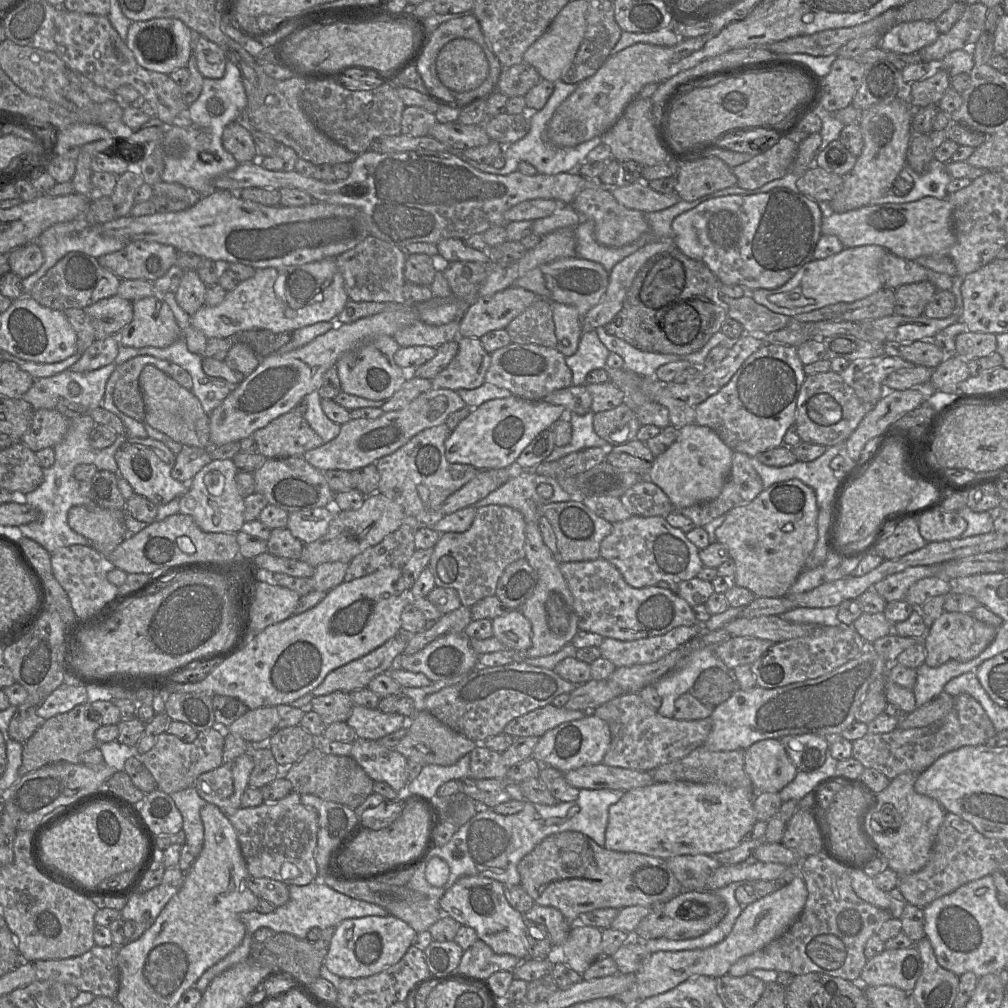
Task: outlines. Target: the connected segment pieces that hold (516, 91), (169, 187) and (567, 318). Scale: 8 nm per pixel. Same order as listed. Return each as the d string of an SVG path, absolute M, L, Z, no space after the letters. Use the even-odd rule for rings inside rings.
M522 62L509 68L502 67L498 81L499 92L508 97L524 97L541 80L539 72L529 64Z
M161 181L152 186L152 200L159 213L185 210L195 205L202 197L198 192L177 183Z
M552 303L553 321L557 338L556 349L565 357L577 352L583 334L581 317L575 306L563 303Z

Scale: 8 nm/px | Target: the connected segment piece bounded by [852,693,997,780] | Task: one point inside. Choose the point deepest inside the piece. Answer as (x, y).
(899, 751)

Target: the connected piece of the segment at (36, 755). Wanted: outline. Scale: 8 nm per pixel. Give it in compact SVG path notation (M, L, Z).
M87 702L76 705L68 712L46 719L34 734L23 743L19 777L53 763L80 763L81 754L98 746L95 732L101 725L89 718L90 710L91 706Z

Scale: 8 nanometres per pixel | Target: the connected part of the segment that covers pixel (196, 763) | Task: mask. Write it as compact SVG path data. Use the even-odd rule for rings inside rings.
M216 722L213 727L198 732L197 738L190 743L184 742L177 736L164 732L159 735L156 744L146 753L138 755L136 757L141 761L144 766L152 774L156 781L157 789L167 793L172 794L177 791L184 790L189 787L193 787L196 779L203 773L211 771L219 767L222 763L222 753L224 746L225 732L220 731L219 727L225 727L223 725L218 725Z

